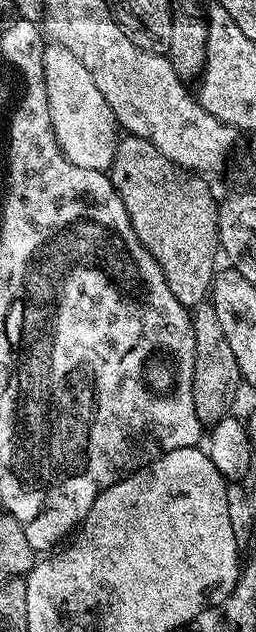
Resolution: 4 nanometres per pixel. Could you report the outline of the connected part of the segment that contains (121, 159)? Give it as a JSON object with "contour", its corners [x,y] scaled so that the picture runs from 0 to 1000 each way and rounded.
{"contour":[[[512,214],[465,218],[430,278],[492,328],[492,340],[508,340],[523,372],[539,372],[555,391],[586,397],[617,422],[633,422],[680,473],[723,486],[801,481],[828,440],[852,430],[844,400],[852,407],[859,394],[852,312],[797,288],[809,285],[648,252],[602,226]]]}

